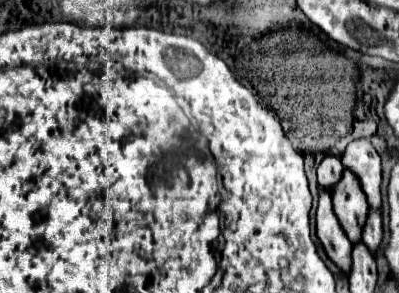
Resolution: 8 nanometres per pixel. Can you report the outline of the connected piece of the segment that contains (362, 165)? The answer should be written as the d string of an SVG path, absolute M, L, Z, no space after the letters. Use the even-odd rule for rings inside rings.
M368 138L352 140L342 154L342 164L356 172L360 186L368 196L368 204L380 206L380 156L374 150L372 142Z

